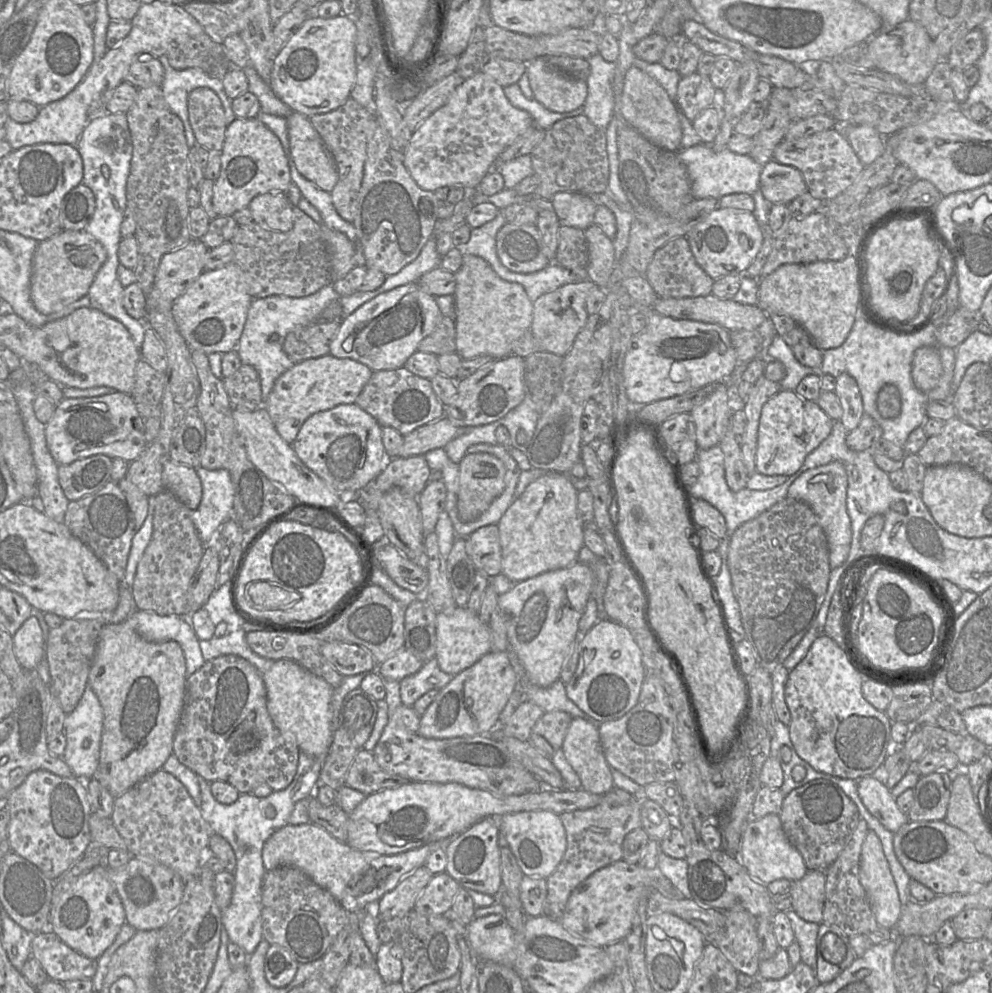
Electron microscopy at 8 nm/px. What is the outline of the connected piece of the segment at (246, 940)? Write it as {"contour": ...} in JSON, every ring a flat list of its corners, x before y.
{"contour":[[300,751,296,775,291,784,280,791,273,791,264,798,252,793,240,794,232,804,222,804,212,795,210,783,200,775,197,776,200,793,200,811,209,824,212,833,225,838,232,846,237,864,234,874,235,886,230,905,222,911,222,924,231,942,240,946,251,955,264,938,262,931,262,880,266,869,262,860,262,849,265,841,278,829,288,825,295,804,311,797,318,787,322,759,316,759]]}

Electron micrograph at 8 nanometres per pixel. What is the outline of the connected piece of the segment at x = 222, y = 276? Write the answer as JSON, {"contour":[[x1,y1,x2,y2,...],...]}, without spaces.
{"contour":[[231,262,199,275,173,302,172,314,179,332,192,351,226,353,236,349,253,299,249,276,236,263]]}

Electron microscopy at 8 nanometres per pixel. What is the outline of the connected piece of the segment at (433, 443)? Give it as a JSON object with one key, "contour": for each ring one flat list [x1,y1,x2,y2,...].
{"contour":[[441,417,404,435,398,457,424,455,430,450,443,448,462,431,463,429,452,423,449,418]]}

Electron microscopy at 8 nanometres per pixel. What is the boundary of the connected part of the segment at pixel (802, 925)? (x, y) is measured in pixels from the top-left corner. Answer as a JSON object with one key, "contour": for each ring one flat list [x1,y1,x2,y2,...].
{"contour":[[793,910,782,911,790,920,795,941,799,944,801,961,811,967,817,976,817,948,816,940,820,924,806,922]]}

